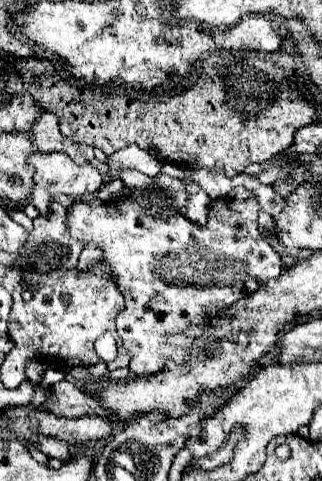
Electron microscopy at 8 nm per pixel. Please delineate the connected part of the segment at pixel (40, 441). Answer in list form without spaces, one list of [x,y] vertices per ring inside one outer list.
[[[37,433],[37,447],[41,453],[45,453],[47,457],[55,457],[63,463],[67,463],[71,459],[71,451],[69,451],[69,443],[57,437],[45,437],[41,433]]]

